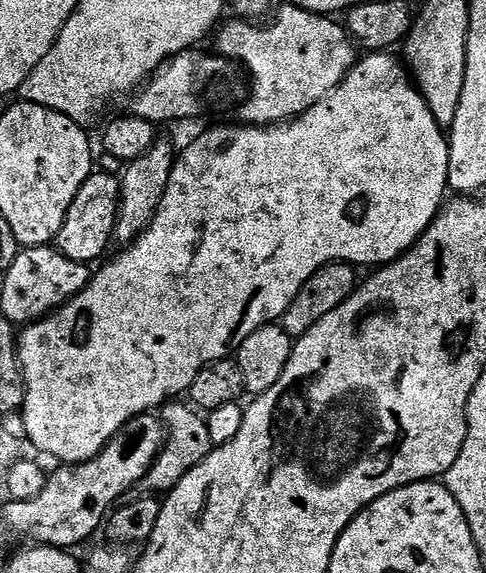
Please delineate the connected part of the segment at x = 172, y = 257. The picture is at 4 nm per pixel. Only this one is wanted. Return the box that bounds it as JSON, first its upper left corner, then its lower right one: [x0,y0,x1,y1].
[17,52,449,464]

